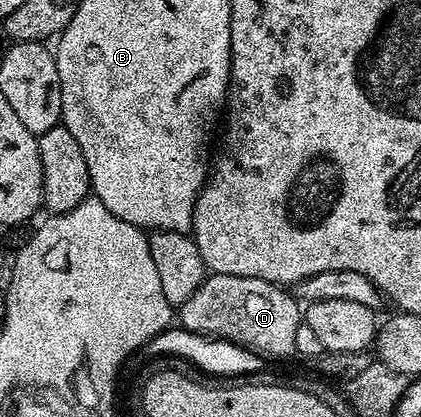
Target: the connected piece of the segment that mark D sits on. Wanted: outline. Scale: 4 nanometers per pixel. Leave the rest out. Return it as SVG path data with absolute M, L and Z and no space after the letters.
M210 273L205 276L199 288L177 308L176 319L184 330L226 339L270 361L286 359L295 354L296 329L300 329L304 321L304 311L299 300L285 286L260 281L256 277Z

